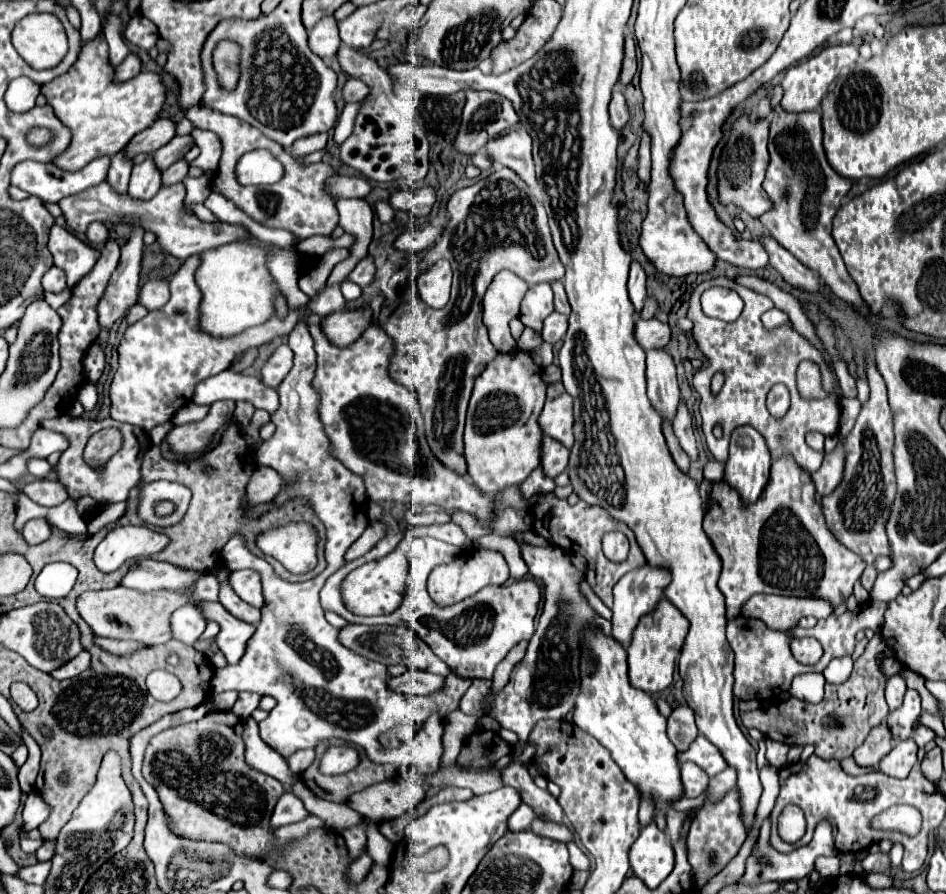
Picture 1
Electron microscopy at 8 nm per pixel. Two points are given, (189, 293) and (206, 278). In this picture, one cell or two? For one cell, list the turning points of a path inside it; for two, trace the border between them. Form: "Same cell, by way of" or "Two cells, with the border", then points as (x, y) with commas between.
Two cells, with the border (198, 255), (200, 264), (195, 272), (195, 280), (201, 291), (199, 330), (212, 337), (221, 338)

